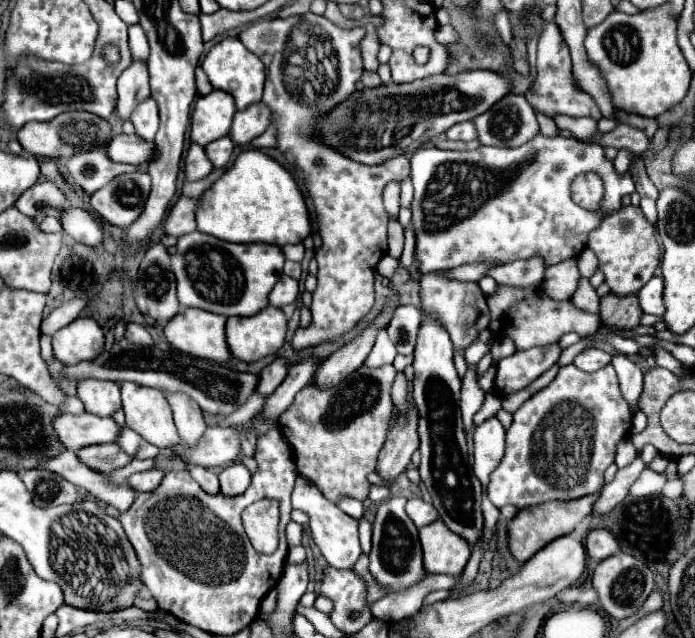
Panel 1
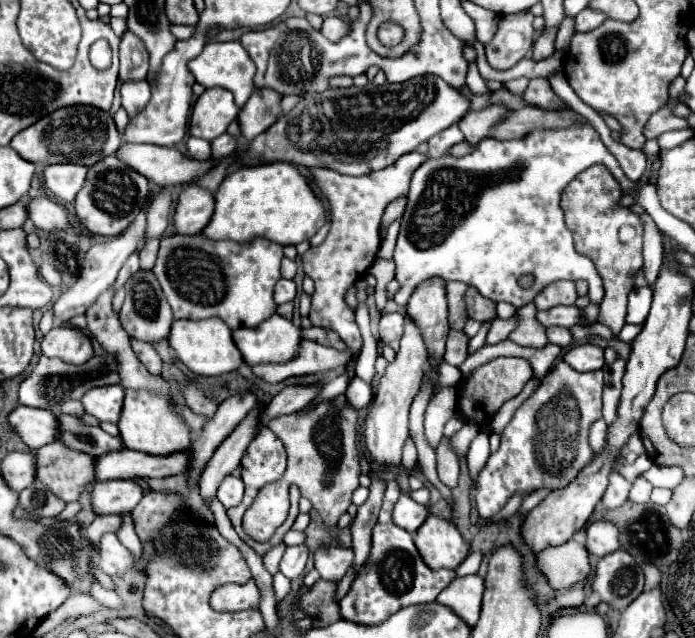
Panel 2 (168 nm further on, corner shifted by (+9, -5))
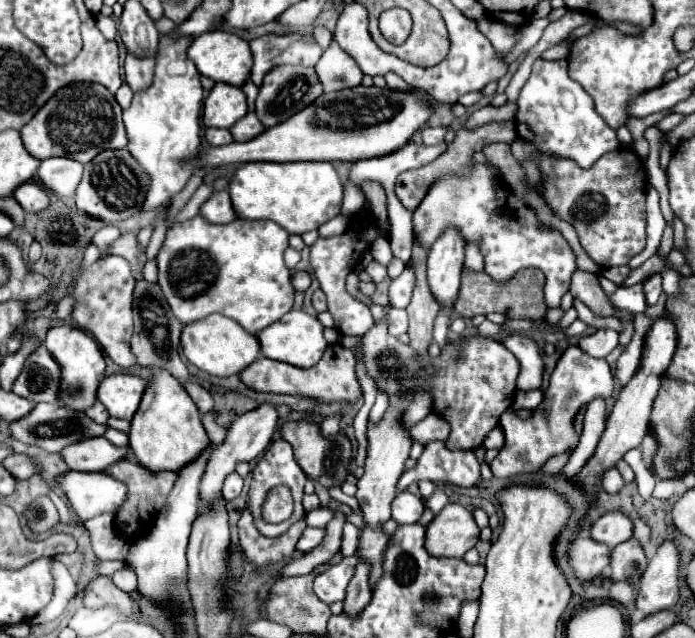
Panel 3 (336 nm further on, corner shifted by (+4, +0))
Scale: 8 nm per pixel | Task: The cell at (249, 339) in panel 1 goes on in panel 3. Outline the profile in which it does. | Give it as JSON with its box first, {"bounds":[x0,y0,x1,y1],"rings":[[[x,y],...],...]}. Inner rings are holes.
{"bounds":[257,311,327,367],"rings":[[[289,311],[279,321],[271,323],[263,331],[259,331],[257,339],[261,345],[261,353],[267,359],[285,361],[295,367],[313,367],[321,359],[321,355],[327,347],[327,341],[323,337],[323,325],[317,321],[317,317],[307,315],[305,311]]]}

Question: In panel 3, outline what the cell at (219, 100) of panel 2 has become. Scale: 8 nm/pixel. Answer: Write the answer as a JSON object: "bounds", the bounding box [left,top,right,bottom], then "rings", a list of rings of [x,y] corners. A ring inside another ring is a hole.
{"bounds":[203,83,245,129],"rings":[[[215,83],[203,103],[203,125],[229,129],[235,121],[245,117],[245,93],[229,83]]]}

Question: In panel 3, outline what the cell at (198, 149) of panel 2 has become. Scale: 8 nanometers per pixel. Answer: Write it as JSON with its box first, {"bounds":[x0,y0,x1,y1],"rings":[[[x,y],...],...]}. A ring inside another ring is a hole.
{"bounds":[205,129,233,147],"rings":[[[205,129],[205,139],[207,139],[207,143],[213,145],[213,147],[233,143],[231,133],[229,133],[229,131],[223,131],[223,129]]]}

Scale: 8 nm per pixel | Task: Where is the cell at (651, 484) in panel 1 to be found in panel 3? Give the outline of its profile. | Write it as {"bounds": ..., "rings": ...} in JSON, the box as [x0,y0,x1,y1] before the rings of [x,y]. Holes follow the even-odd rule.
{"bounds":[641,437,655,471],"rings":[[[645,437],[643,439],[643,443],[641,443],[641,451],[643,451],[643,463],[647,465],[647,469],[651,471],[651,461],[653,461],[653,457],[655,457],[655,439],[653,437]]]}

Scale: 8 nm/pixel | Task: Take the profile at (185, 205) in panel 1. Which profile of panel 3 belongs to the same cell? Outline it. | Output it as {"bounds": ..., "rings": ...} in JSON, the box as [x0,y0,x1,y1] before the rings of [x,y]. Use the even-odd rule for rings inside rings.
{"bounds":[199,191,235,225],"rings":[[[217,191],[211,195],[211,199],[207,199],[201,209],[199,209],[199,215],[203,219],[207,219],[209,223],[217,223],[217,225],[223,225],[223,223],[231,223],[235,219],[235,211],[231,207],[231,199],[229,199],[229,193],[227,191]]]}

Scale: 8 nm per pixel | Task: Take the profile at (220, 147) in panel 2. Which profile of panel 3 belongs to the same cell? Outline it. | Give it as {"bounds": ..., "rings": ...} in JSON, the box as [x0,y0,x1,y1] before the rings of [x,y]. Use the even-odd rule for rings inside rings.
{"bounds":[229,113,263,141],"rings":[[[255,113],[245,115],[243,119],[239,119],[239,121],[229,129],[229,133],[233,135],[235,141],[249,141],[249,139],[253,139],[255,135],[259,135],[261,131],[263,131],[263,125],[261,125],[259,119],[255,117]]]}

